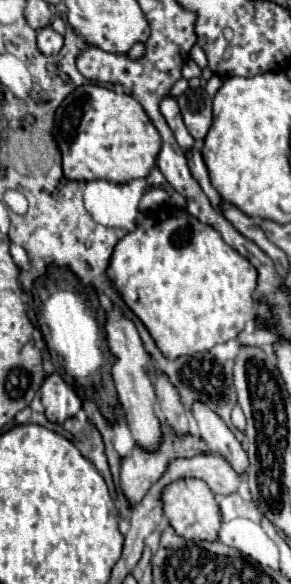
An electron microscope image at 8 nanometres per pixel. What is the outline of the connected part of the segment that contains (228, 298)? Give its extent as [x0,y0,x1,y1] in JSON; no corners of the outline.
[109,208,257,360]

